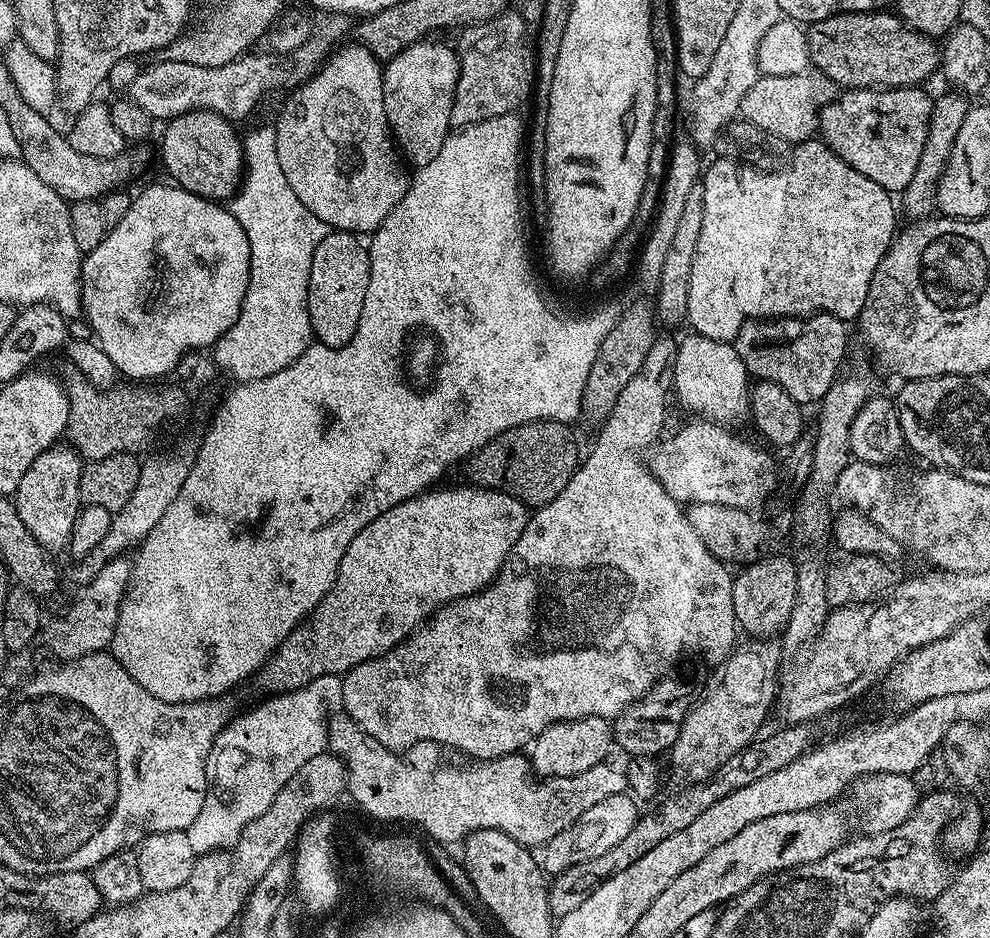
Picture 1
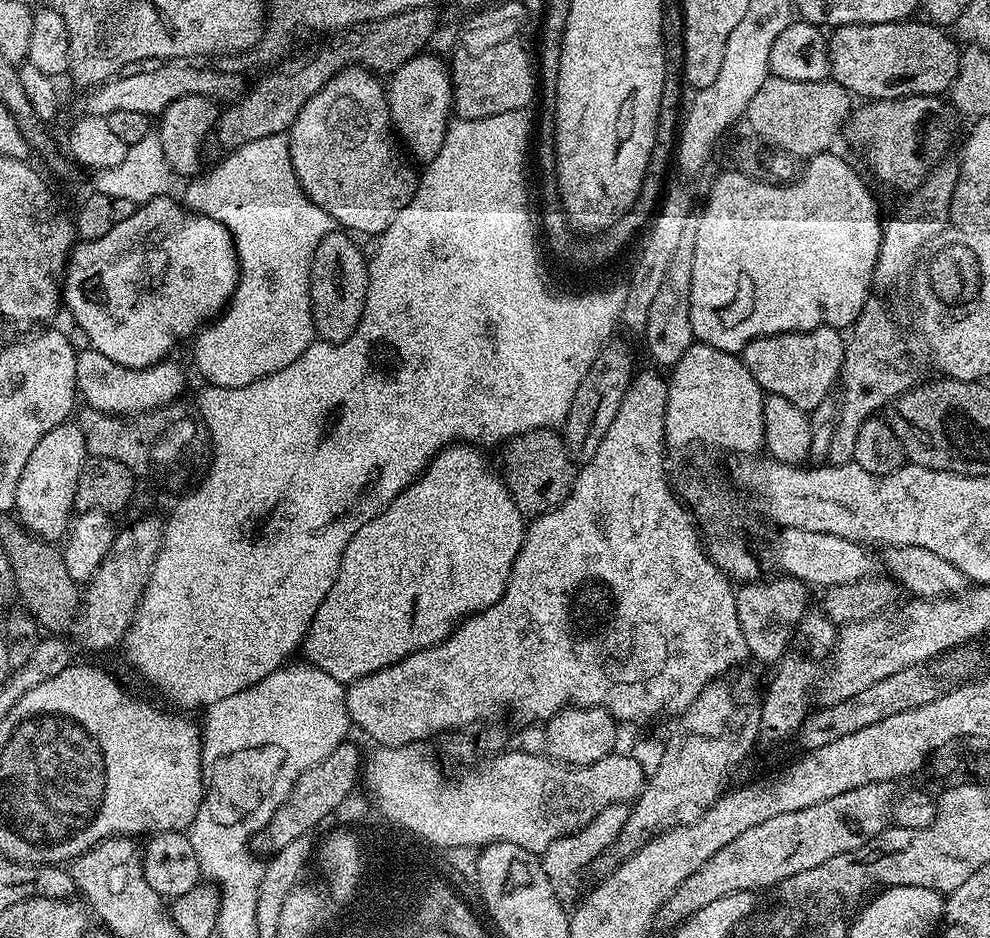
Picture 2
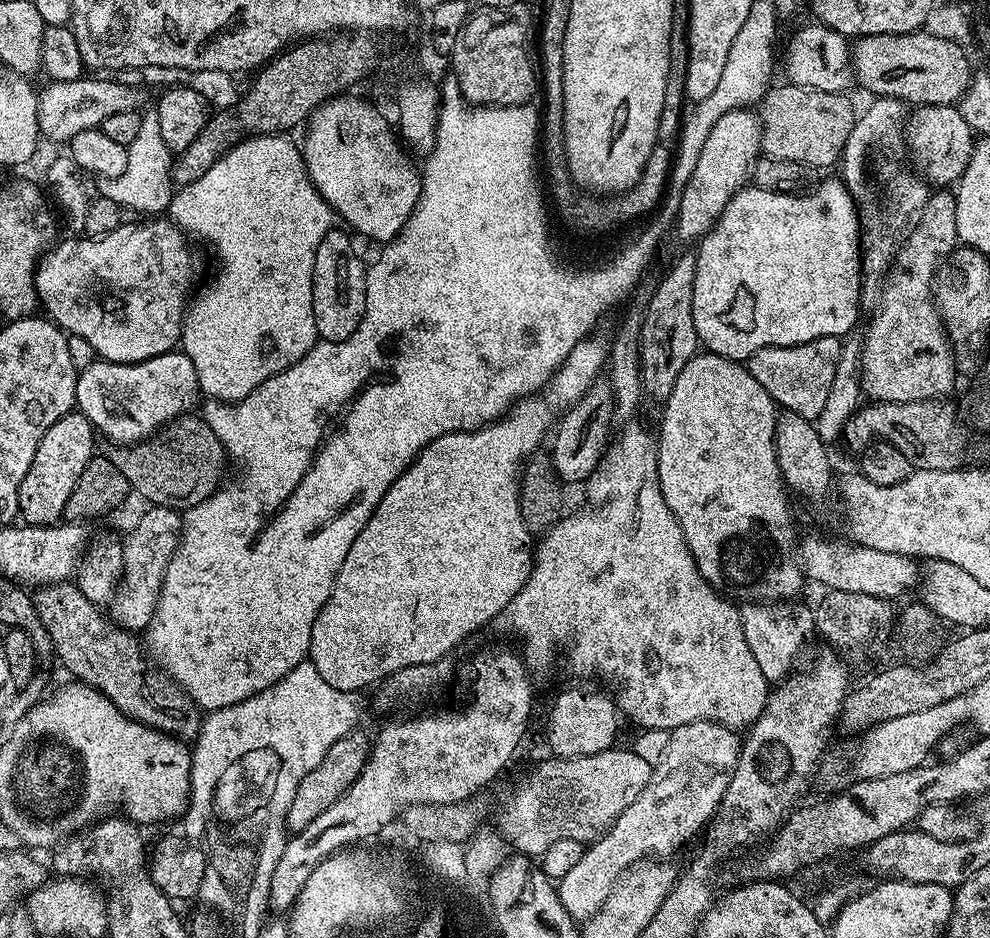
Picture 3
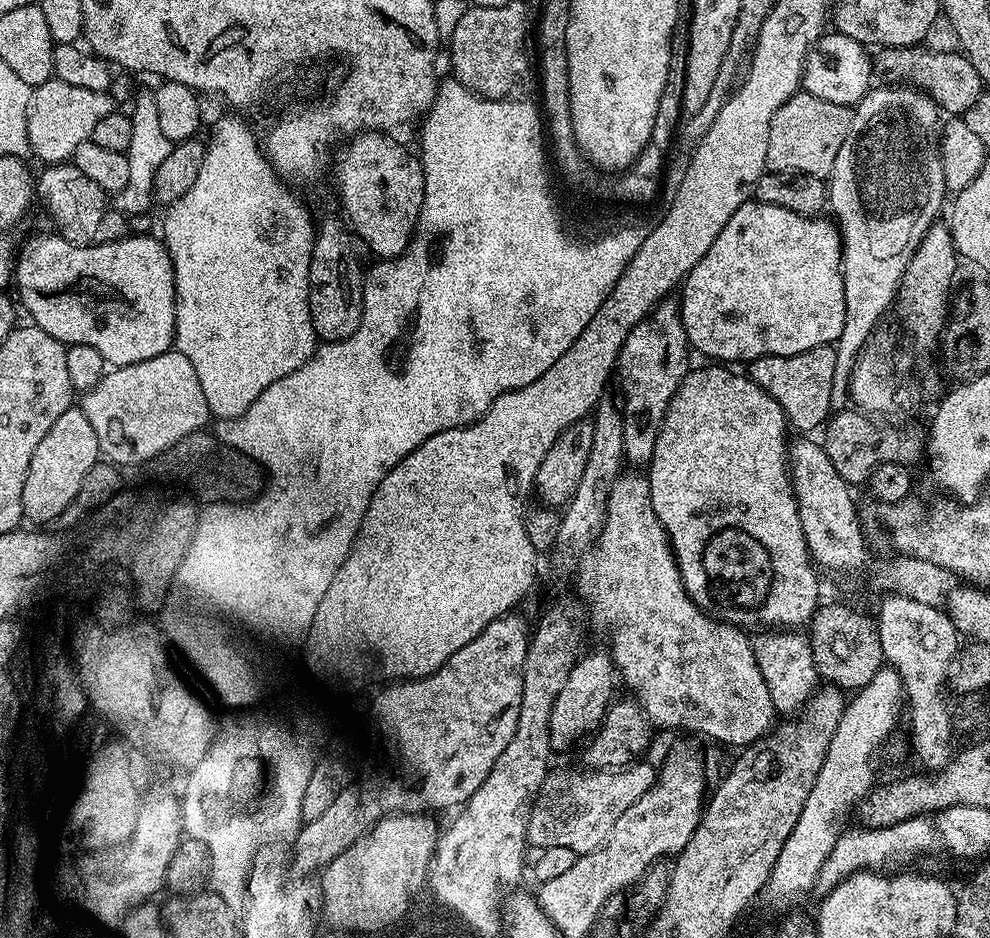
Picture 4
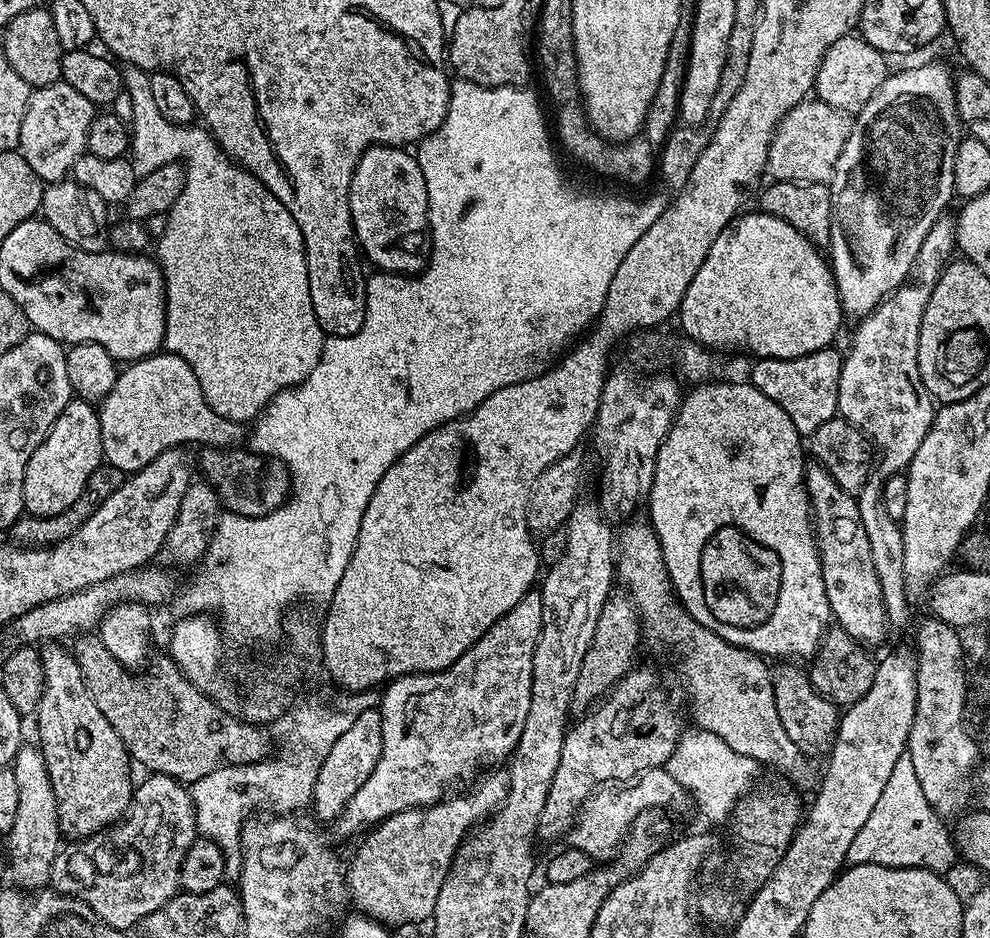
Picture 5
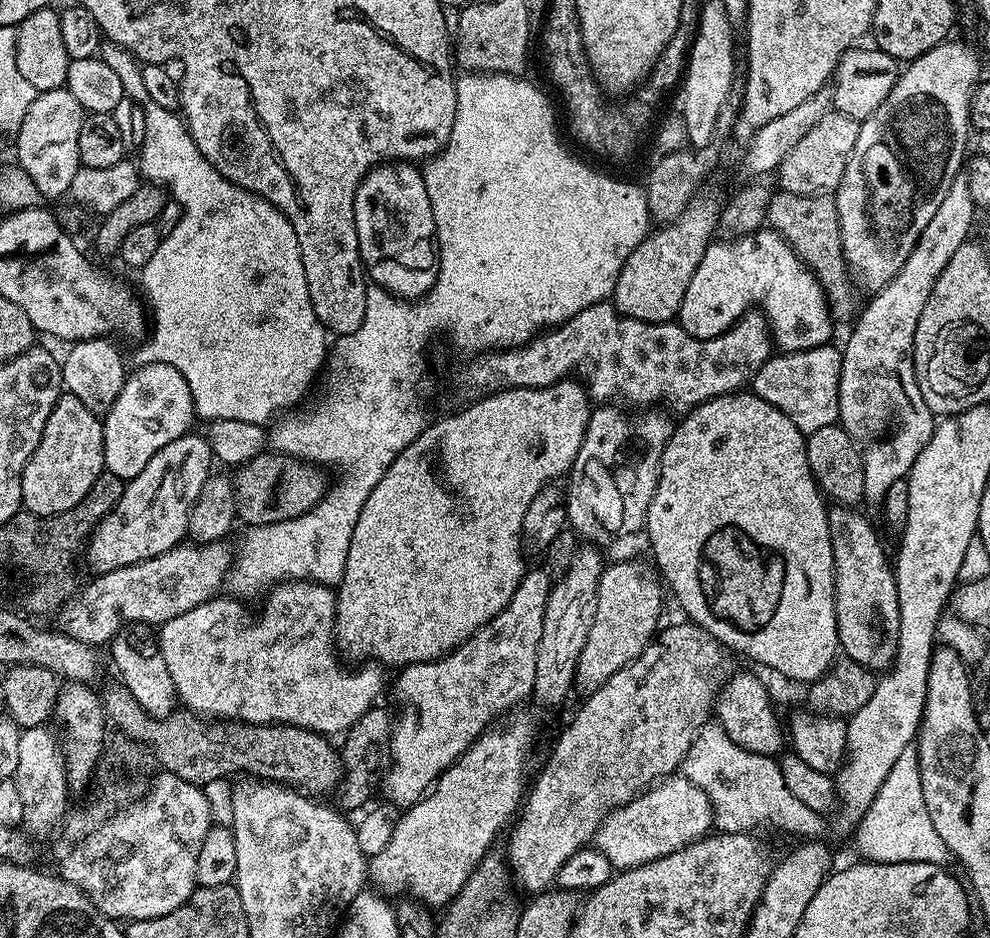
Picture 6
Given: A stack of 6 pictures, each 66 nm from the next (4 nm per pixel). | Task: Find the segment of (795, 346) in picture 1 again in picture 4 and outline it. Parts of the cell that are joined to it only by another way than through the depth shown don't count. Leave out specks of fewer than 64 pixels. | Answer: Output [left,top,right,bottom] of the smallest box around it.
[750,344,836,434]

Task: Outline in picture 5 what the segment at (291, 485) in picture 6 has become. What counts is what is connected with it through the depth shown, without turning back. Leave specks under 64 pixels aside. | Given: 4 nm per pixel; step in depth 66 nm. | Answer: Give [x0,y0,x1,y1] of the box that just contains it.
[198,447,290,516]

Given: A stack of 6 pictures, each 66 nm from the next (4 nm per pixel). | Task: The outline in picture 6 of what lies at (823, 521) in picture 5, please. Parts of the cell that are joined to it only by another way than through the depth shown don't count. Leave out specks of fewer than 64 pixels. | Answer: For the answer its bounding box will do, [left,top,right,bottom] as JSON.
[828,506,898,674]

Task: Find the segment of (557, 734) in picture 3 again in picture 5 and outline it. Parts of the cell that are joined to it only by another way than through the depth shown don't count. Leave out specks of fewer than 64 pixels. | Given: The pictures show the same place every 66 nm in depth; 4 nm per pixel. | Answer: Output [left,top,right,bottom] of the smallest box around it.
[572,594,642,706]

